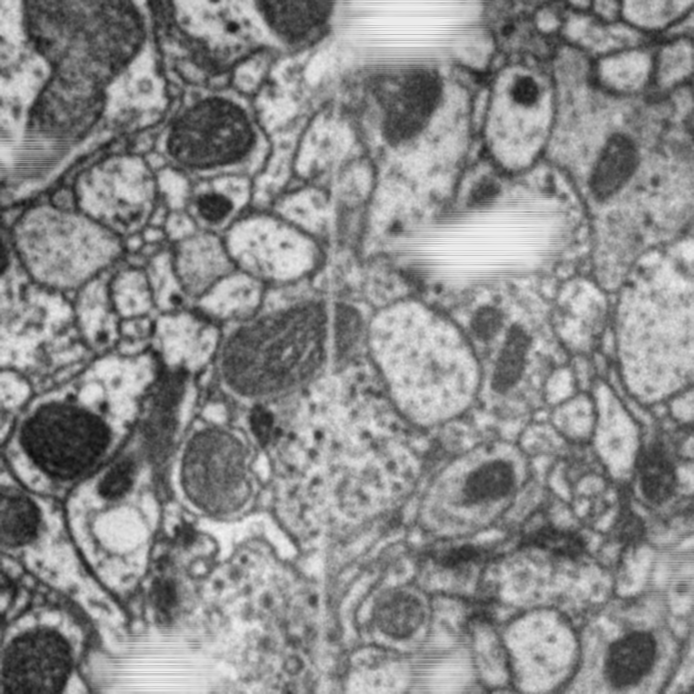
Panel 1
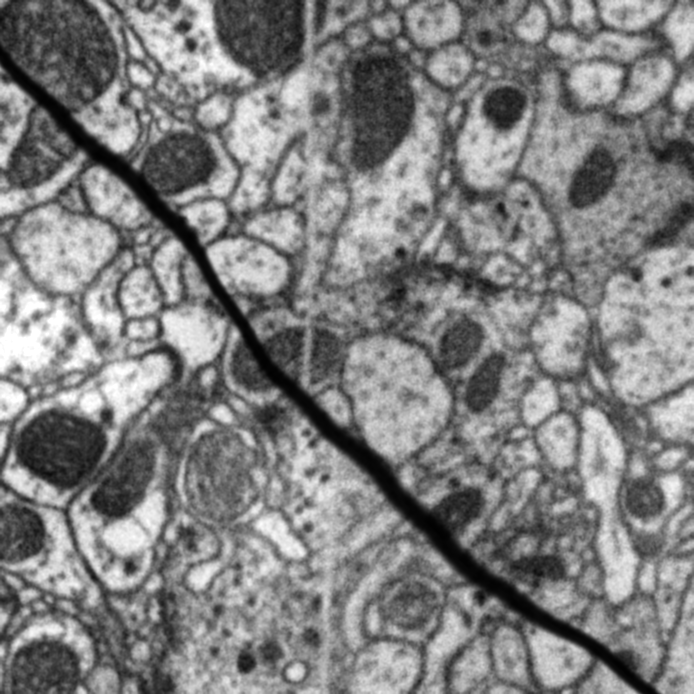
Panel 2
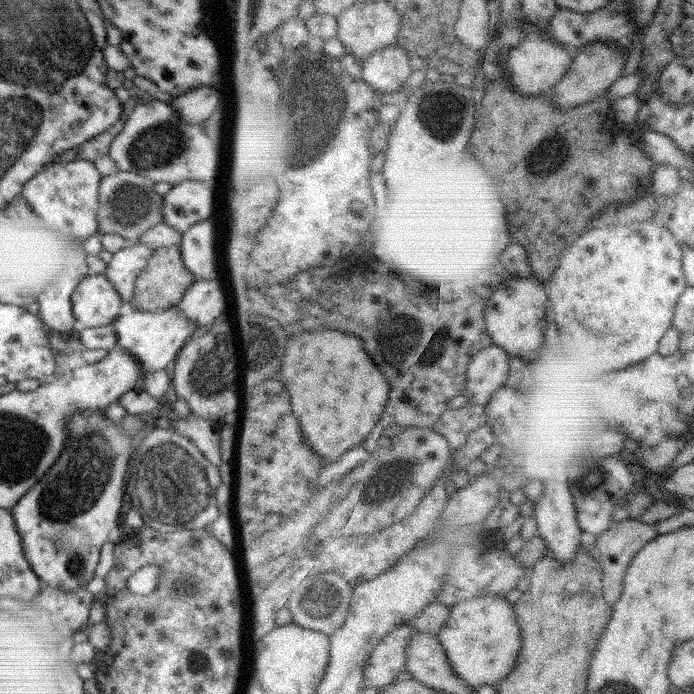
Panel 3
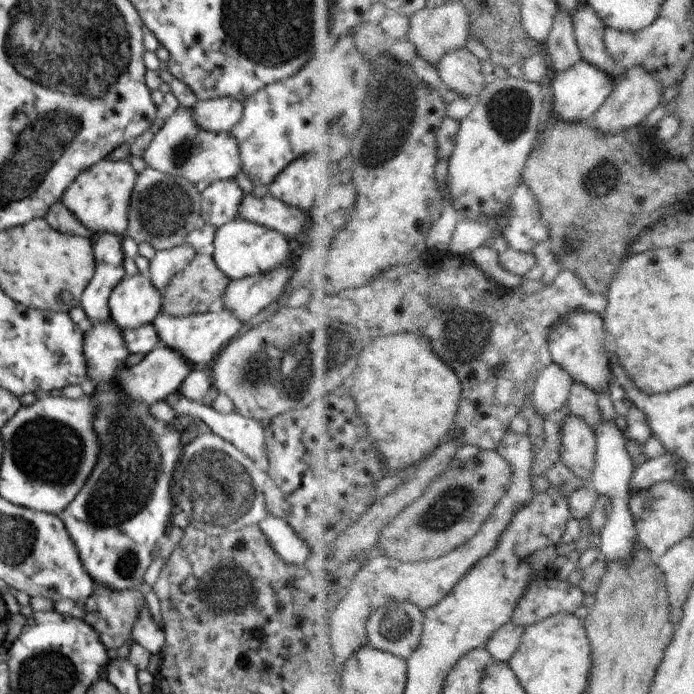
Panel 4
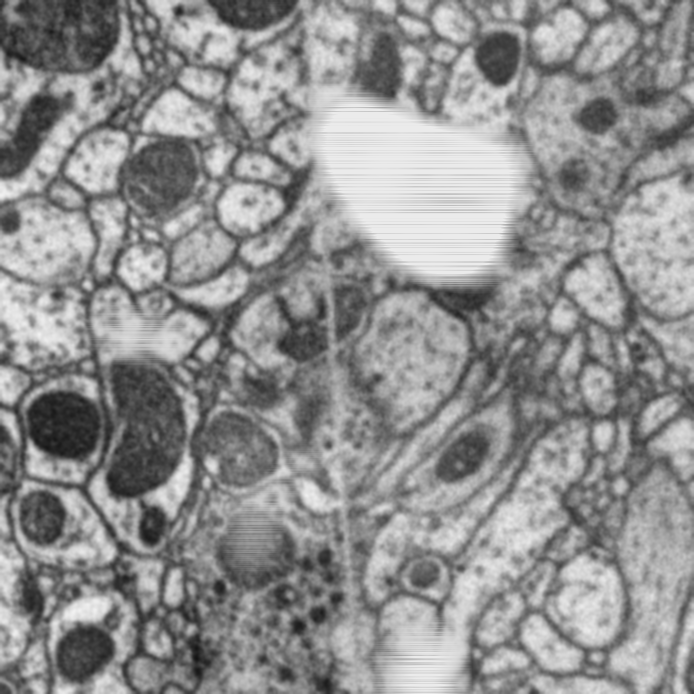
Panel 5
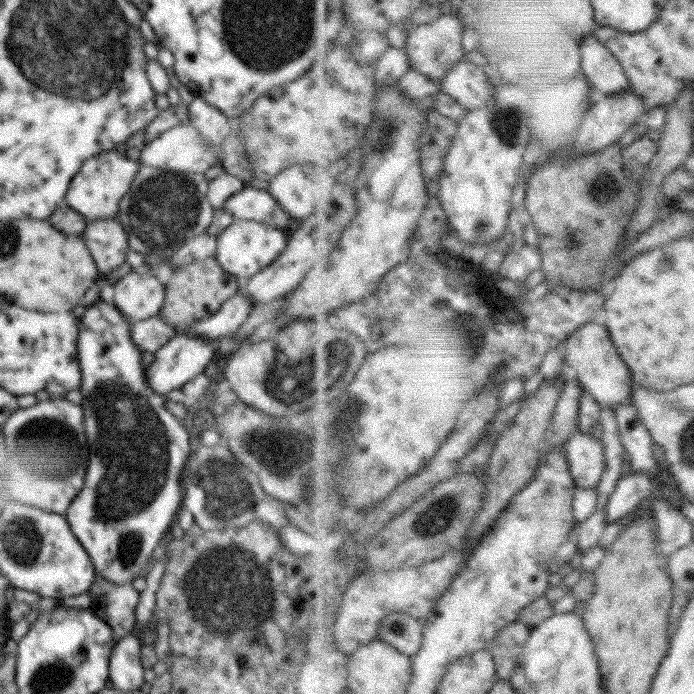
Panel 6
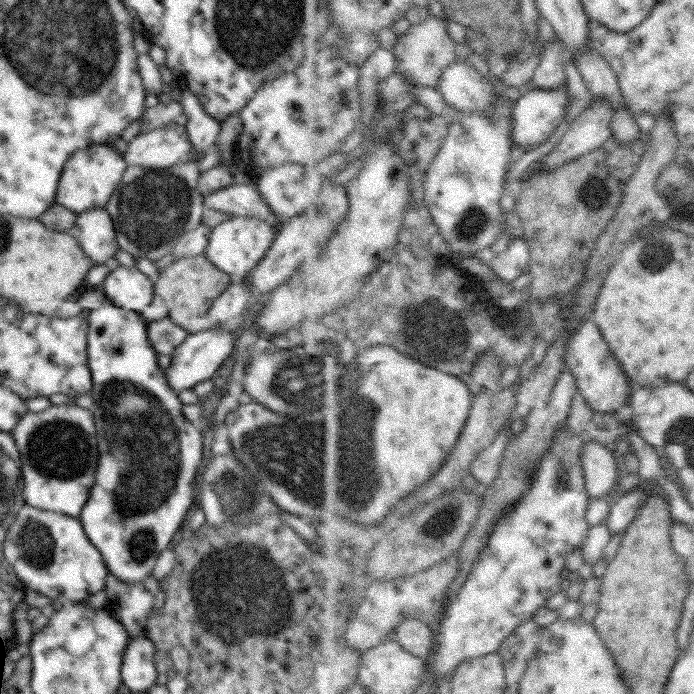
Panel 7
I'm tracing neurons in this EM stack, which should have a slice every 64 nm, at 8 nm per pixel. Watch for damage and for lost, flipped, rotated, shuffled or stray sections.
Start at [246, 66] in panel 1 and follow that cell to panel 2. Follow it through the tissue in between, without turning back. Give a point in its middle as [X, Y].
[214, 114]

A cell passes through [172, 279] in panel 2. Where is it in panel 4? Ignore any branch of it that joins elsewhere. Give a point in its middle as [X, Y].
[167, 264]

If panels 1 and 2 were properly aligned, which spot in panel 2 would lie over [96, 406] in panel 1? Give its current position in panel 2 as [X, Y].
[97, 413]

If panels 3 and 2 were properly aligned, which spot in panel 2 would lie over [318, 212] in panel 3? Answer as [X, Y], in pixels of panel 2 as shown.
[383, 218]

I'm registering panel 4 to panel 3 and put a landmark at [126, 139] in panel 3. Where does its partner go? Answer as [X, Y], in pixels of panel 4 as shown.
[161, 142]

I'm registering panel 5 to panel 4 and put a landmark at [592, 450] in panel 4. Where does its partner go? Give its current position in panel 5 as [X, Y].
[607, 383]

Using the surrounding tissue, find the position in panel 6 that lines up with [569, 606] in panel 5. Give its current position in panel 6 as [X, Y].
[537, 670]

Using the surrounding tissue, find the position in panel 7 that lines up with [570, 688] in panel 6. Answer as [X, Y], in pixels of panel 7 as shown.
[580, 691]

